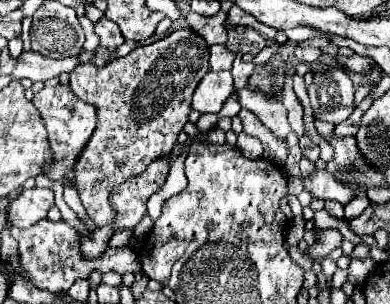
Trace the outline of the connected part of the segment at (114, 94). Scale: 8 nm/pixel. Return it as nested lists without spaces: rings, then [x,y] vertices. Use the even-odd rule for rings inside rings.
[[[176,30],[158,42],[134,48],[128,56],[118,58],[106,68],[94,68],[88,62],[76,66],[70,72],[70,86],[74,94],[78,94],[80,100],[98,106],[96,132],[76,164],[76,190],[88,216],[96,222],[96,225],[106,226],[114,220],[116,212],[111,205],[110,194],[115,187],[130,180],[132,176],[142,174],[148,168],[148,164],[154,162],[156,158],[172,152],[178,134],[188,122],[194,88],[210,70],[208,54],[210,50],[202,36],[198,36],[192,30],[186,30],[186,36],[182,36],[180,30]]]

